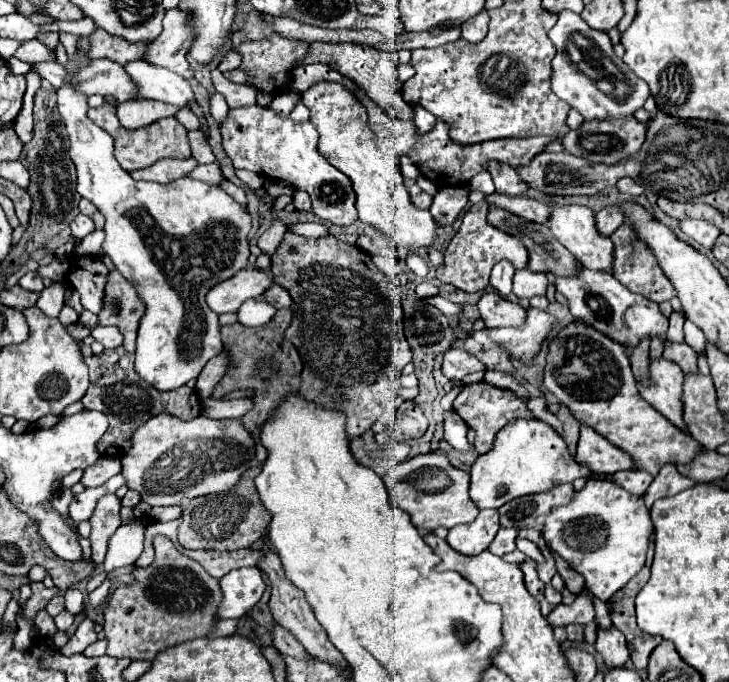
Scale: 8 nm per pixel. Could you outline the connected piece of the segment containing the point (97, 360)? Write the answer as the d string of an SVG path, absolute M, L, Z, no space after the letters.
M119 346L117 350L103 350L97 356L85 358L85 364L89 368L89 390L83 396L83 406L87 410L101 410L109 418L109 430L103 436L101 452L105 456L121 456L131 448L131 436L133 430L137 430L147 418L167 412L179 420L191 420L201 414L201 400L197 392L189 386L181 386L171 392L159 392L157 388L149 386L149 382L141 380L137 372L133 370L135 354L123 350Z

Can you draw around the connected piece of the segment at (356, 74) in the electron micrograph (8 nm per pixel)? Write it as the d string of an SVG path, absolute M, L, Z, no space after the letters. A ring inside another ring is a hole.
M315 42L309 46L309 54L297 62L297 66L307 66L313 62L329 64L333 70L341 72L357 86L365 90L365 94L381 106L395 120L413 120L413 108L401 98L401 82L397 80L397 64L399 56L379 50L359 50L359 46L325 46L325 42Z

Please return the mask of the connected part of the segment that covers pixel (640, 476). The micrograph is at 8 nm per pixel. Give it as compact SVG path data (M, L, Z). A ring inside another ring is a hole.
M627 470L627 472L615 472L611 476L607 476L607 480L619 484L621 488L625 488L631 494L643 496L649 488L649 484L653 482L653 476L643 472L643 470Z

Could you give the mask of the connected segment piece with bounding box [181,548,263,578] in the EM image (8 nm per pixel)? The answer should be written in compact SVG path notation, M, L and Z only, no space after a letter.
M181 548L189 558L197 560L203 564L203 568L213 576L213 578L223 578L227 572L233 568L243 568L243 566L257 566L257 562L263 558L261 550L253 548L243 548L235 552L215 552L215 550L185 550Z

